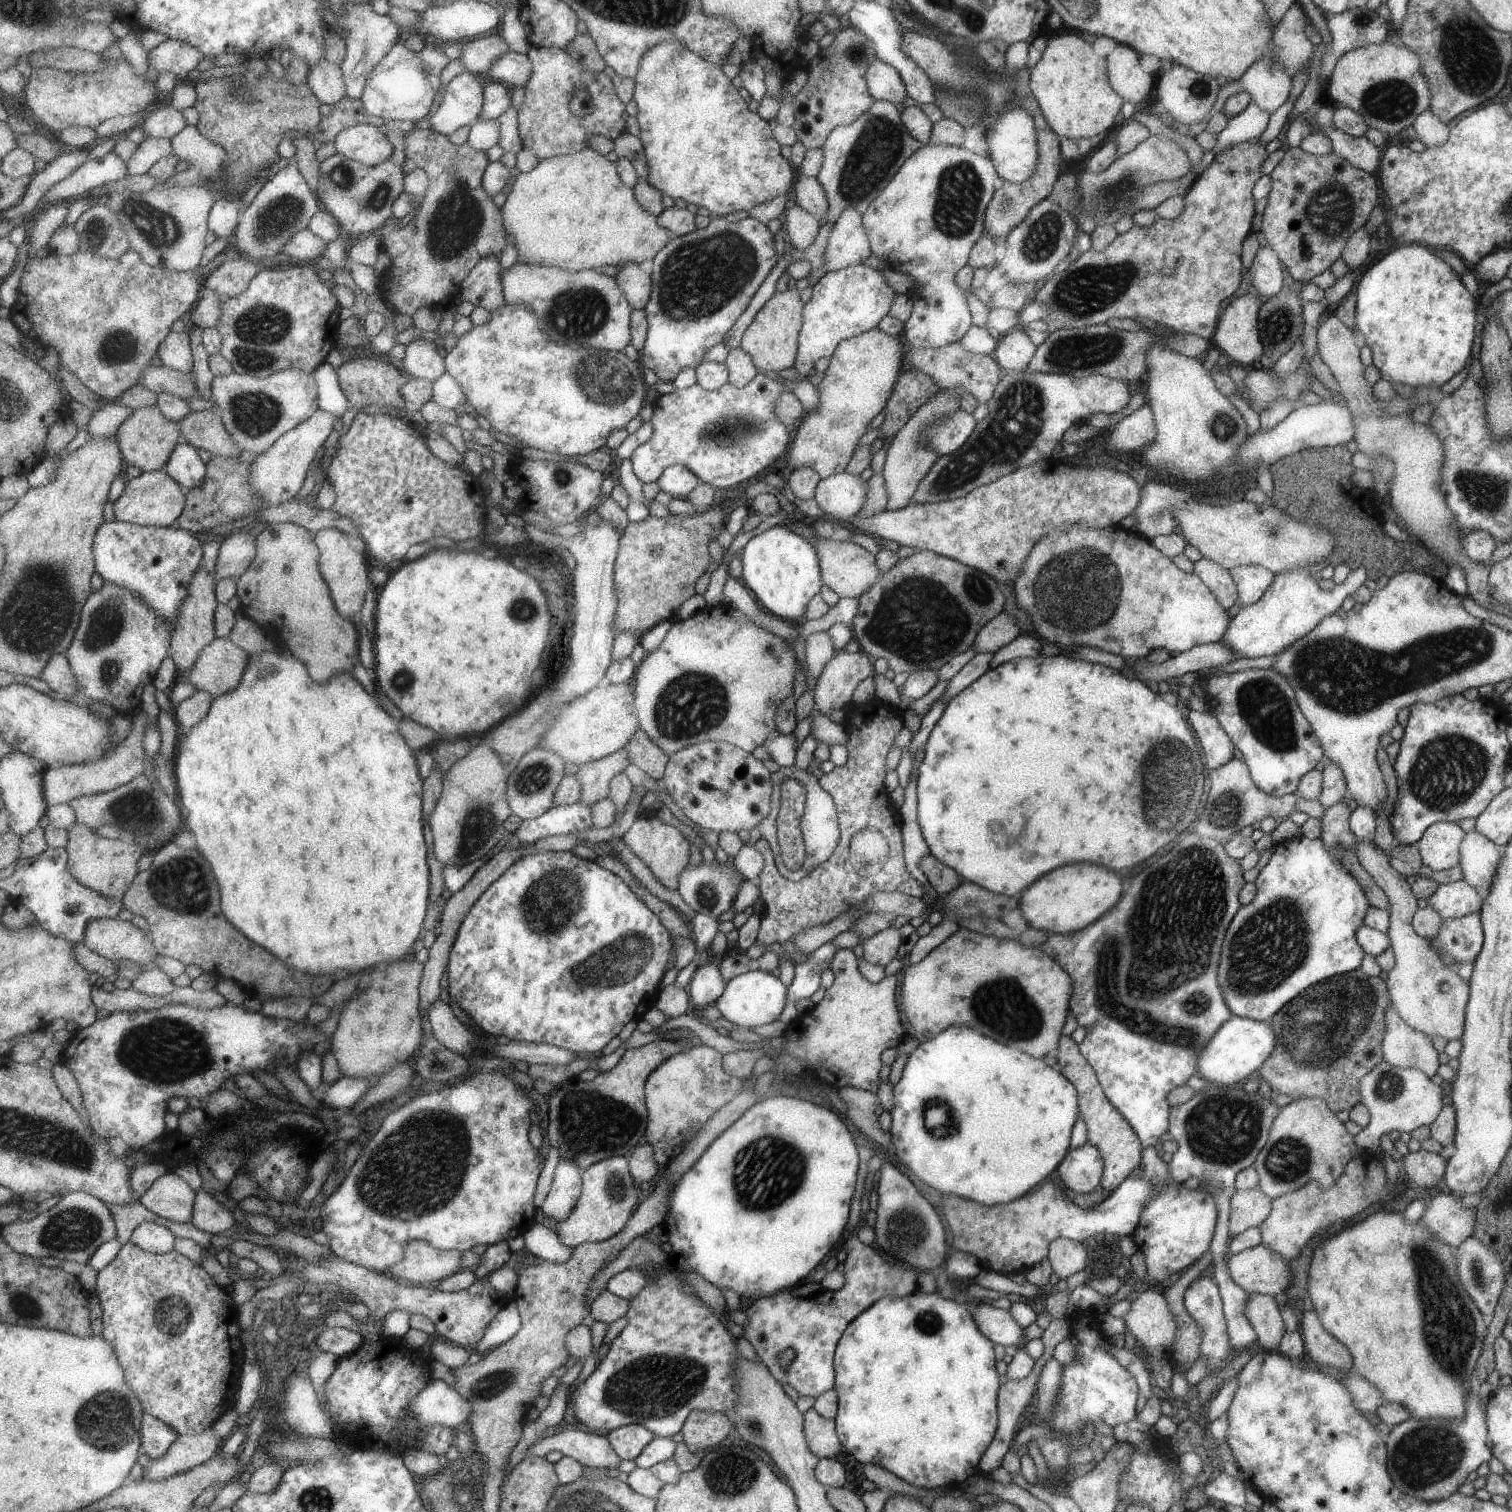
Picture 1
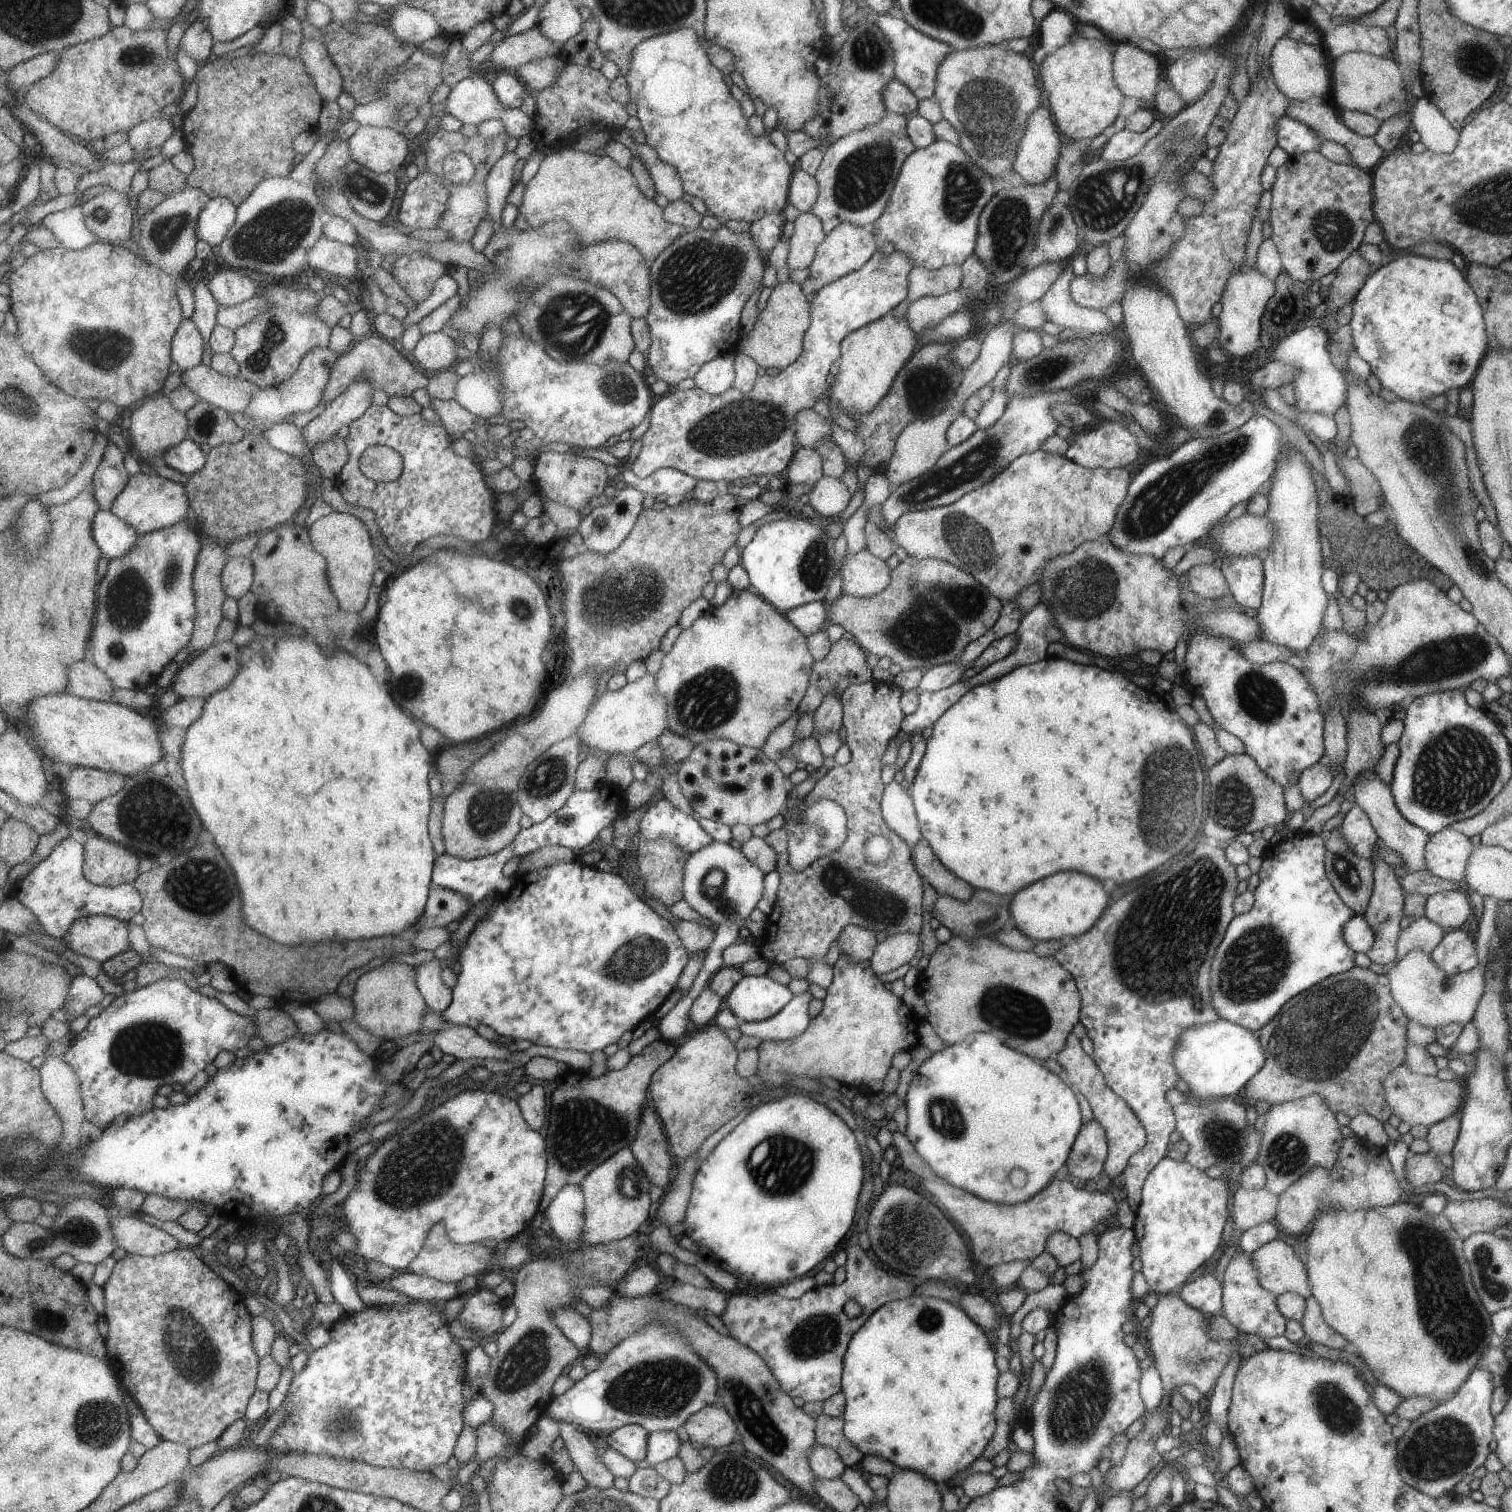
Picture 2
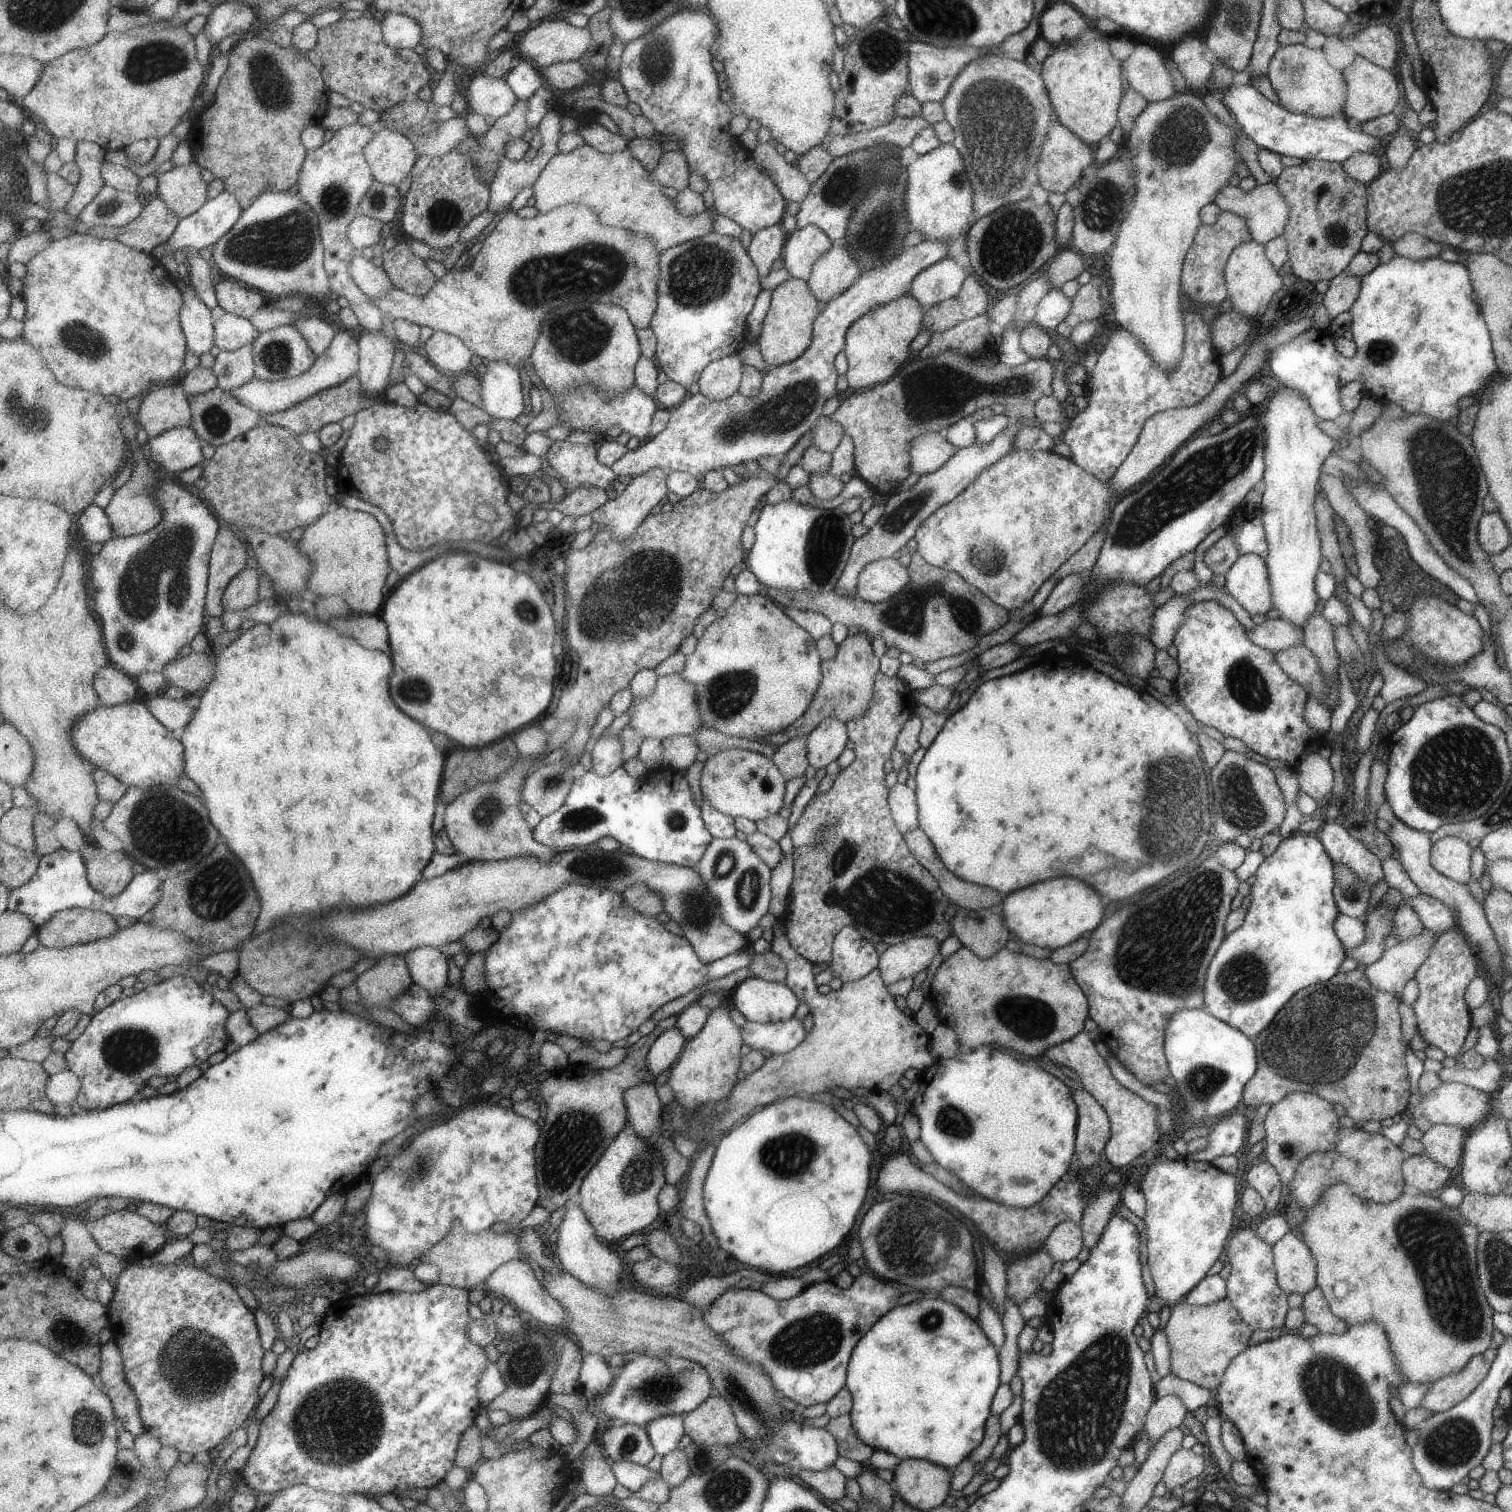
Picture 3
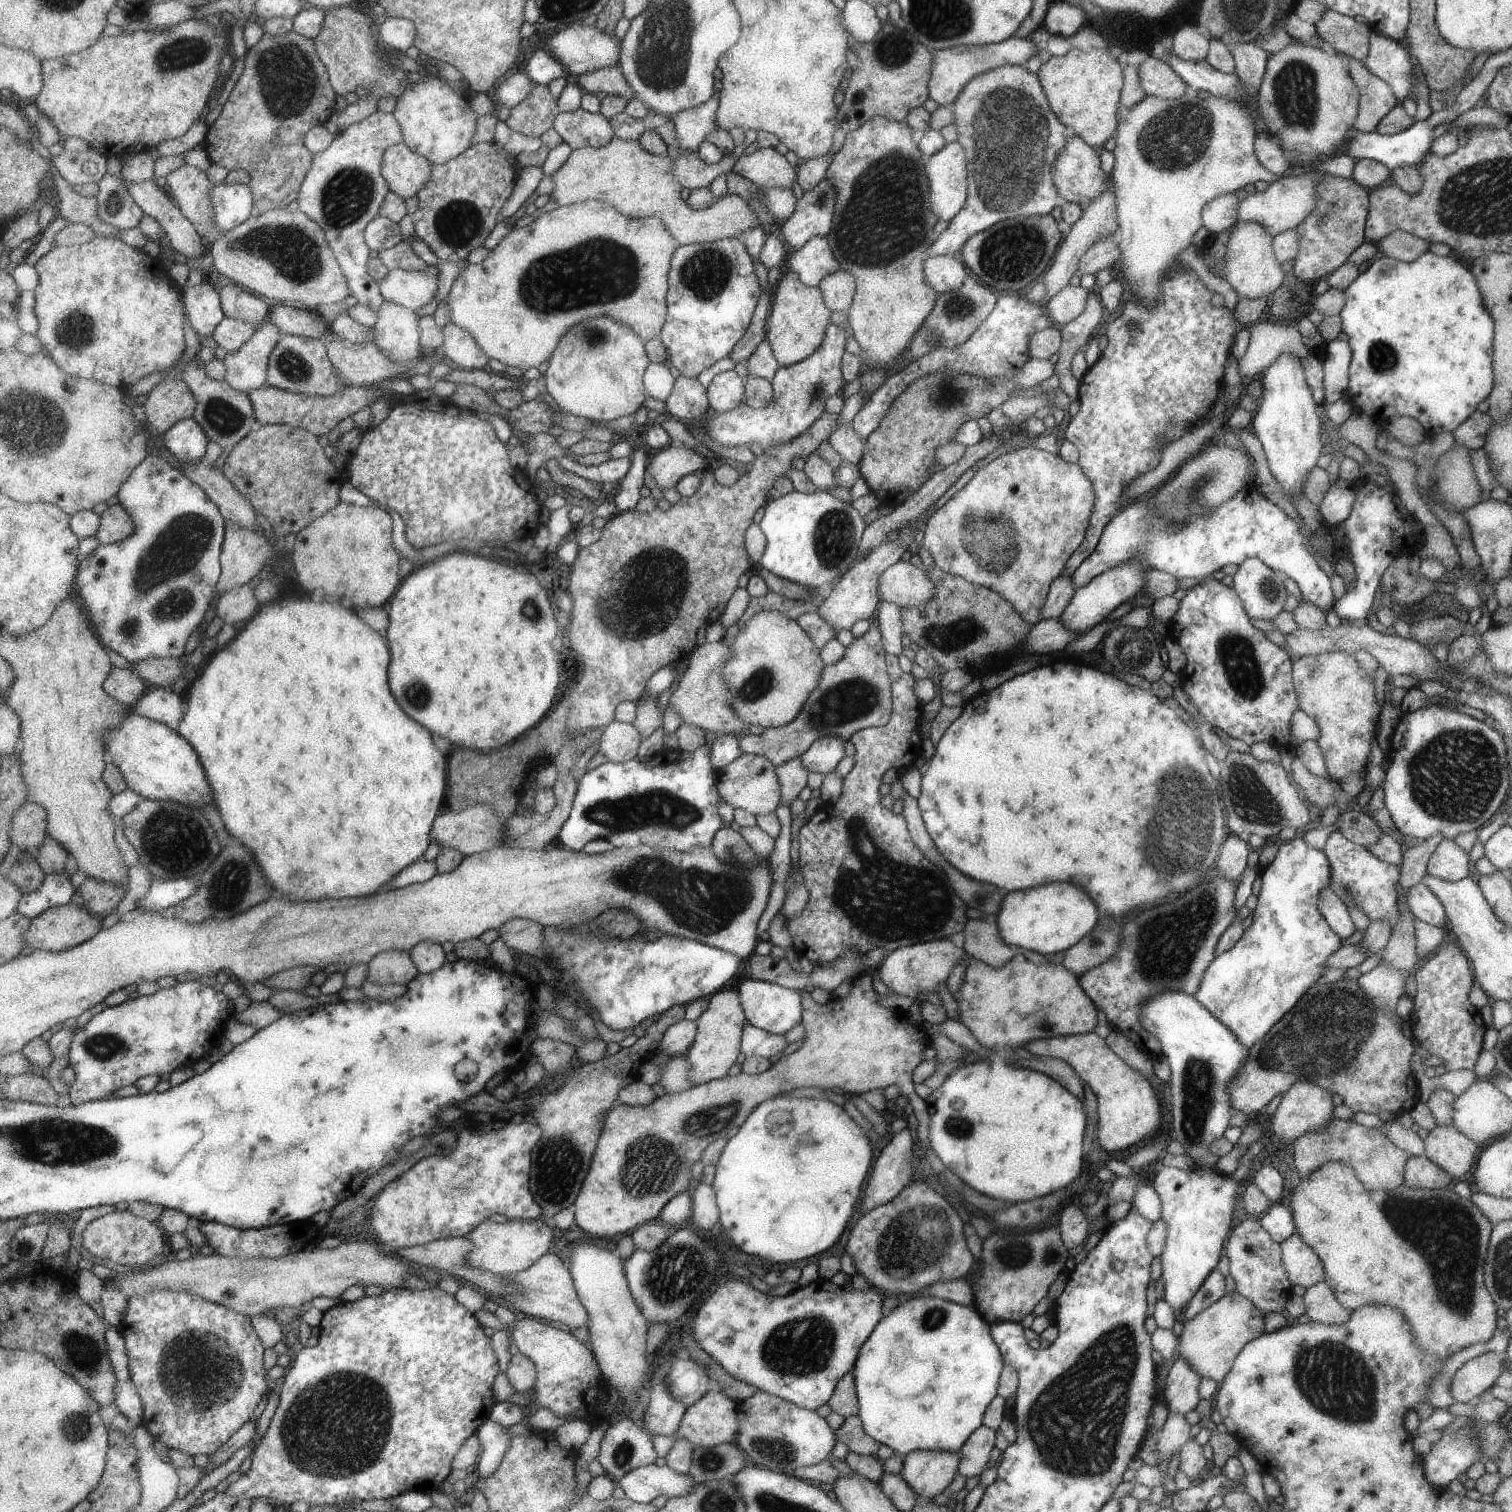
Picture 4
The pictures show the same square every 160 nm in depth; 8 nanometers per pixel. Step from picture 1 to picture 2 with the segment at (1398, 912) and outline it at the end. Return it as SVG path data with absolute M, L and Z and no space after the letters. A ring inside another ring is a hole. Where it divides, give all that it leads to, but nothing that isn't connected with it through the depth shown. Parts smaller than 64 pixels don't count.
M1419 949L1410 950L1407 956L1393 966L1386 977L1389 980L1391 996L1402 1011L1407 1013L1411 1020L1433 1030L1449 1023L1463 1026L1471 1021L1475 1007L1484 993L1484 965L1478 964L1456 975L1448 975L1439 970L1431 962L1429 955Z

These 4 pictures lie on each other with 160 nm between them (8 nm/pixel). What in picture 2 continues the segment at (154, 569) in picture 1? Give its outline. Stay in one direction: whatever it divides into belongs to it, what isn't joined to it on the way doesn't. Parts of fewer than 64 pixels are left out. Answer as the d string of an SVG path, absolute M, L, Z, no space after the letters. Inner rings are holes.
M101 509L93 520L94 537L109 560L129 555L138 546L141 533L112 511Z

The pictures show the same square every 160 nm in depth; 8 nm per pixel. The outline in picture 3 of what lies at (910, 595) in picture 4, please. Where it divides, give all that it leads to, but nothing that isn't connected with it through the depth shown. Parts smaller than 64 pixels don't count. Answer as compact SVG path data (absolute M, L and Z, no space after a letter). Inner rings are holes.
M891 557L871 561L858 576L856 596L871 604L880 603L905 587L909 579L907 569Z

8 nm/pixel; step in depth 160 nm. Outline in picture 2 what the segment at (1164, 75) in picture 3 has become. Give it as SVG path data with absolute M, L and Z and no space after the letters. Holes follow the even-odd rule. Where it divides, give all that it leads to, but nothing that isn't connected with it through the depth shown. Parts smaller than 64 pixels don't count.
M1115 41L1114 51L1114 83L1123 96L1133 96L1137 100L1153 98L1159 80L1155 55L1131 46L1131 42Z

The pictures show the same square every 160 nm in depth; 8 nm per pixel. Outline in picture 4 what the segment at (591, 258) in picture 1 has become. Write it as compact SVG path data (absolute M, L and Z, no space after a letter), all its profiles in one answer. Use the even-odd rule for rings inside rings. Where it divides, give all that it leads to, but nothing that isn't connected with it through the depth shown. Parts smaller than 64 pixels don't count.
M616 136L607 146L572 151L567 162L552 175L555 185L551 196L558 206L595 199L616 206L631 218L658 216L679 245L737 237L747 228L759 227L749 204L729 192L704 209L692 209L681 199L682 186L673 178L671 162L670 156L649 152L640 140L626 141Z

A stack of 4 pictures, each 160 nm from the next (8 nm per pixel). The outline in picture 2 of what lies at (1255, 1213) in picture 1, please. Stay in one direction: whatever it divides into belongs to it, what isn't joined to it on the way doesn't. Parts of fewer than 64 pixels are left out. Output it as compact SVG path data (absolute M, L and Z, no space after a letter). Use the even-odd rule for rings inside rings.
M1239 1187L1232 1195L1230 1214L1233 1227L1246 1231L1248 1228L1269 1221L1277 1211L1278 1196L1267 1189Z

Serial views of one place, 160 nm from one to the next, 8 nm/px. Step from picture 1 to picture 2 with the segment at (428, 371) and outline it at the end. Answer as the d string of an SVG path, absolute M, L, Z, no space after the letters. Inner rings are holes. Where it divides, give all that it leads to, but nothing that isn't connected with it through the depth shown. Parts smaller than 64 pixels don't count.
M442 331L423 335L413 351L414 358L428 371L434 370L437 373L440 370L453 369L459 362L455 342L451 336Z

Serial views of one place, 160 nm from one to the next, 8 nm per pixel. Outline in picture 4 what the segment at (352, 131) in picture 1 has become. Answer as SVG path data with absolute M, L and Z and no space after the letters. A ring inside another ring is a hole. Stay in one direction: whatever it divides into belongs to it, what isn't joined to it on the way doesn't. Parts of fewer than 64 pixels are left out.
M403 142L384 152L382 175L391 191L403 198L411 198L418 196L431 180L434 171L432 164L427 157L416 153Z

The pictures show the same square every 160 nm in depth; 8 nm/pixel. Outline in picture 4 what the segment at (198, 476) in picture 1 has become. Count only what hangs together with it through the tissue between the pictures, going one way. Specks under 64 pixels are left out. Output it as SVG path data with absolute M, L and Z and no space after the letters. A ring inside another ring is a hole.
M195 417L180 420L163 433L165 447L180 463L203 460L210 441L202 424Z

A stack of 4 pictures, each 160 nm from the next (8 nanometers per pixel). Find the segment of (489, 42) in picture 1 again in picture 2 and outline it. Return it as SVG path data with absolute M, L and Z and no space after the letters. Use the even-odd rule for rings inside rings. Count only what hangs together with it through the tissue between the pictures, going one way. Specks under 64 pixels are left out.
M537 26L504 37L489 55L488 61L495 68L519 68L534 60L559 57L563 43L548 39Z

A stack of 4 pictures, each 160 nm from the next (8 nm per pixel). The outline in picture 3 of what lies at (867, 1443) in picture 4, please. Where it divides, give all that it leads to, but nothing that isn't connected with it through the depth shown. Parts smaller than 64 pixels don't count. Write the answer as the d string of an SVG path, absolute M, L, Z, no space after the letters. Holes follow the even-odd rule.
M848 1415L831 1417L824 1427L837 1441L839 1455L864 1465L867 1464L867 1460L871 1456L873 1449L870 1446L864 1445L858 1439Z

